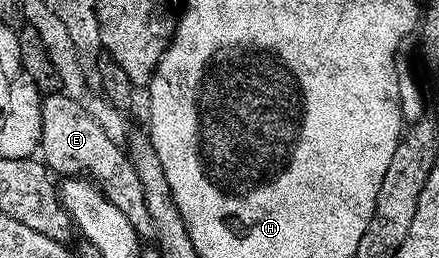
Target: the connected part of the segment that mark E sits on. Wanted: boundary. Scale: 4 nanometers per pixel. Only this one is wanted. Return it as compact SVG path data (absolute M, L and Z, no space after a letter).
M64 94L42 96L40 156L46 167L55 173L88 174L89 179L102 189L108 202L127 216L134 228L149 229L151 221L145 206L144 186L137 176L133 159L122 153L122 147L119 141L108 138L108 134L104 134L98 123L72 98Z

